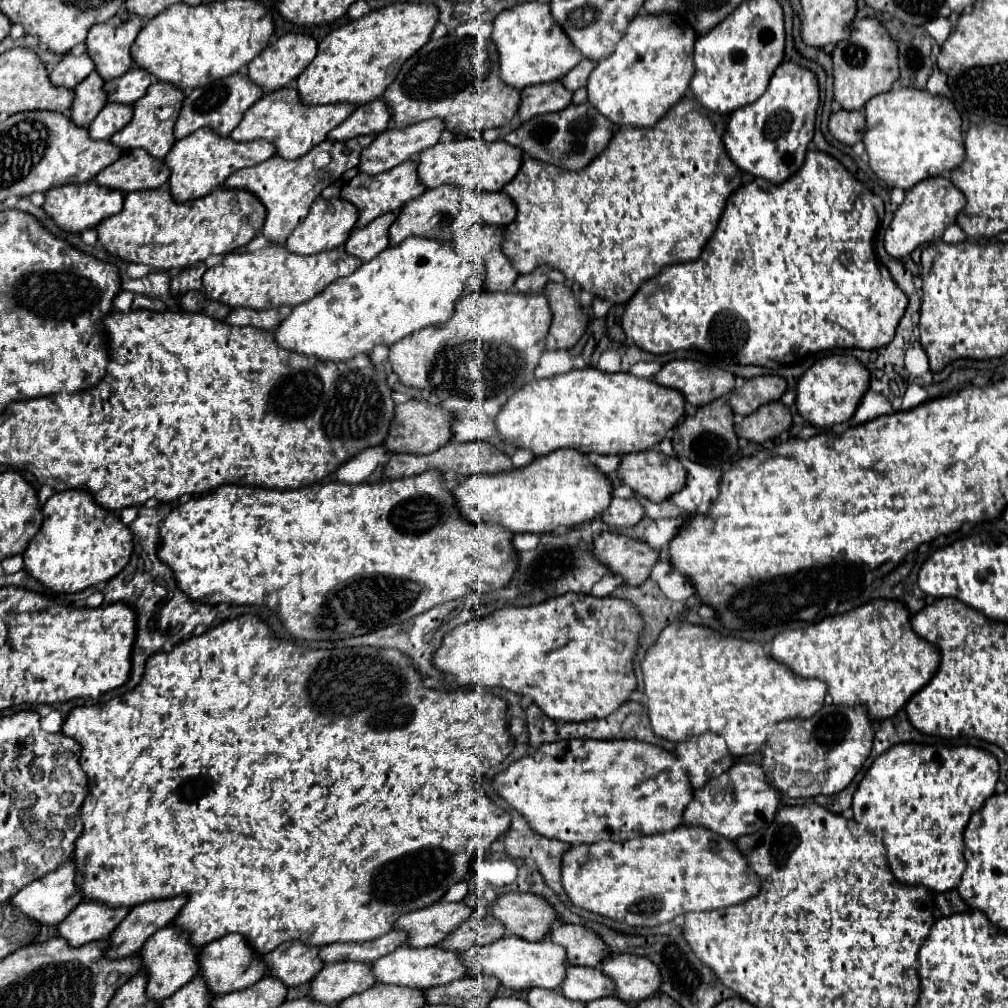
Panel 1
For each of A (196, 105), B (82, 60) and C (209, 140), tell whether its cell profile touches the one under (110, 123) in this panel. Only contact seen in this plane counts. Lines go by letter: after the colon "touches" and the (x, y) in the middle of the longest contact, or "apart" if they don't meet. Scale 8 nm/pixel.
A: apart
B: apart
C: apart

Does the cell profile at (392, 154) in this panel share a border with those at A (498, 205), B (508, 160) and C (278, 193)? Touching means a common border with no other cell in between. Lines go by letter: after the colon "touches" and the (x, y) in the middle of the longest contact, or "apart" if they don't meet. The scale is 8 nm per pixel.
A: apart
B: touches (425, 149)
C: touches (363, 148)

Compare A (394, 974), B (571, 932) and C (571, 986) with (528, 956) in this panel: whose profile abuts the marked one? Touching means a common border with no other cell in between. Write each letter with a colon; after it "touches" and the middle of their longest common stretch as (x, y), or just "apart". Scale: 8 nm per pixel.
A: touches (461, 963)
B: touches (560, 947)
C: touches (563, 977)

